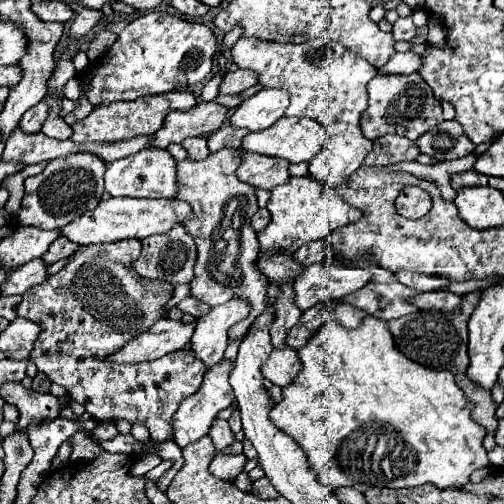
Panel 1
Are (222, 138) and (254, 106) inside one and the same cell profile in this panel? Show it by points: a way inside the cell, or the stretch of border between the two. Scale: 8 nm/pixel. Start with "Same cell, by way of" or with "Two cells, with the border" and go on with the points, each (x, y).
Two cells, with the border (230, 124), (233, 127), (248, 129), (250, 132)

